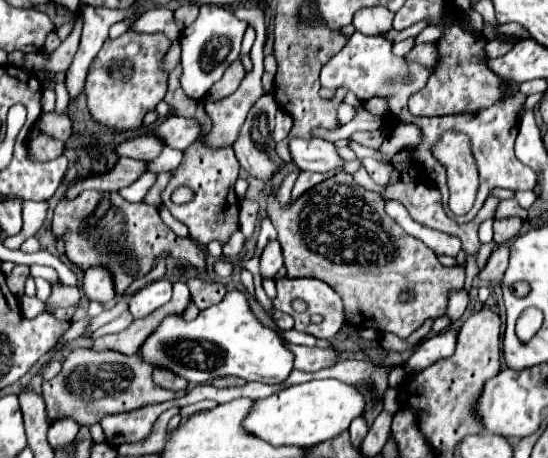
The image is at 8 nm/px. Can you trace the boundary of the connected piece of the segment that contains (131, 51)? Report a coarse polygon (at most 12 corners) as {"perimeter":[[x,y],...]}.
{"perimeter":[[159,32],[107,38],[87,74],[91,116],[141,128],[167,92]]}

